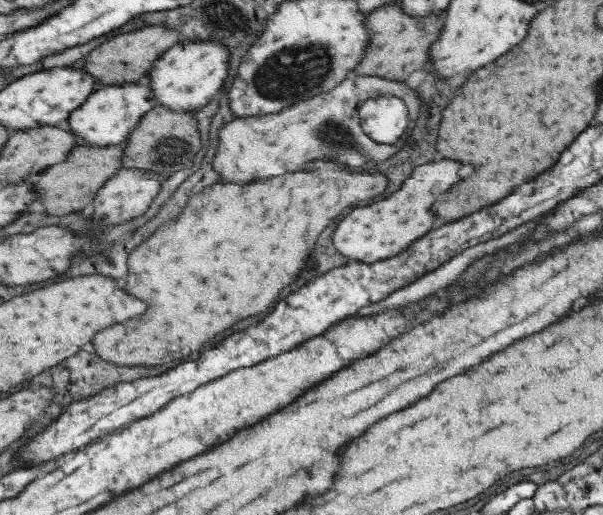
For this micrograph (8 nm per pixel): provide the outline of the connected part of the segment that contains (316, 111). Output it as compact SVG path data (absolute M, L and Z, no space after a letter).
M352 74L350 78L342 80L340 84L336 84L328 92L322 92L288 106L282 112L270 115L256 115L256 118L235 117L228 124L224 124L218 130L218 150L216 156L212 158L212 168L218 172L222 182L230 182L230 184L246 184L252 178L270 178L270 176L278 176L282 174L282 162L284 162L284 172L298 172L298 170L306 170L310 160L334 160L338 164L344 164L346 168L356 168L354 172L364 172L362 164L364 162L380 162L384 158L392 156L402 148L406 143L406 135L398 139L393 144L378 144L370 138L364 136L362 129L358 123L357 110L359 106L367 98L376 98L382 96L394 95L404 103L407 108L407 115L410 120L409 130L412 129L418 116L420 101L419 94L416 89L410 88L401 81L391 81L381 76L358 76Z

